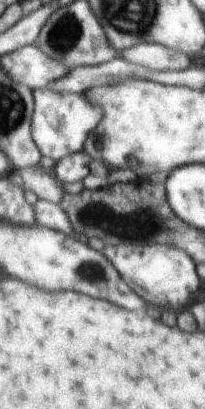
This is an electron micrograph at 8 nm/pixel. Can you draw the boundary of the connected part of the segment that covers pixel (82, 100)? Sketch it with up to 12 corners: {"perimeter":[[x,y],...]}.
{"perimeter":[[31,90],[30,137],[56,162],[102,118],[82,92]]}

